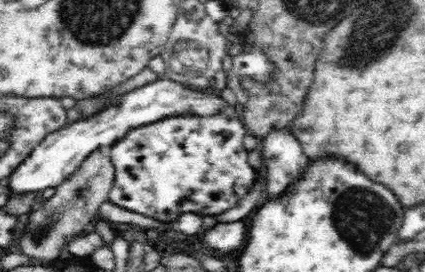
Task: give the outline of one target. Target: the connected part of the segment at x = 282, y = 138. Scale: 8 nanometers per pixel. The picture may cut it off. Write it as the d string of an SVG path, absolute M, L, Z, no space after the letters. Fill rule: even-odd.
M285 128L264 136L261 153L264 167L267 168L267 193L281 195L301 177L305 153L301 153L301 145L293 141L291 133Z

